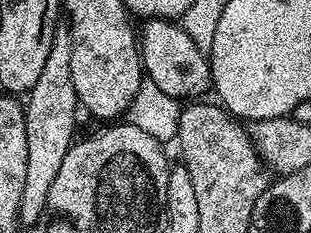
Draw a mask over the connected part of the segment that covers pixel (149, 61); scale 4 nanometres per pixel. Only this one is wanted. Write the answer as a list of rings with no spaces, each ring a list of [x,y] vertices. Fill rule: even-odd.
[[[146,19],[139,32],[140,54],[144,73],[148,81],[154,83],[166,95],[185,100],[200,97],[212,85],[210,59],[197,48],[182,25],[168,19]]]

